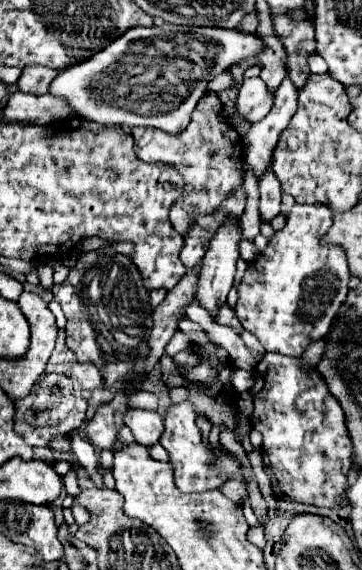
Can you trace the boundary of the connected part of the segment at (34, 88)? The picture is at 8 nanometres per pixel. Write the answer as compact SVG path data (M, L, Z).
M31 65L25 67L21 77L19 77L19 91L31 93L31 95L43 95L49 89L49 83L57 75L55 69L51 67L41 67L41 65Z

